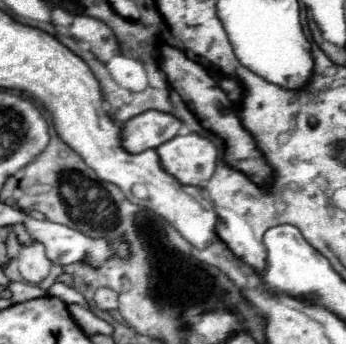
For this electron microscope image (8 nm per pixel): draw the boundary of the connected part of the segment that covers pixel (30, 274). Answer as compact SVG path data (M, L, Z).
M39 242L23 246L19 252L19 272L25 282L39 284L49 276L51 260L45 256L45 248Z

